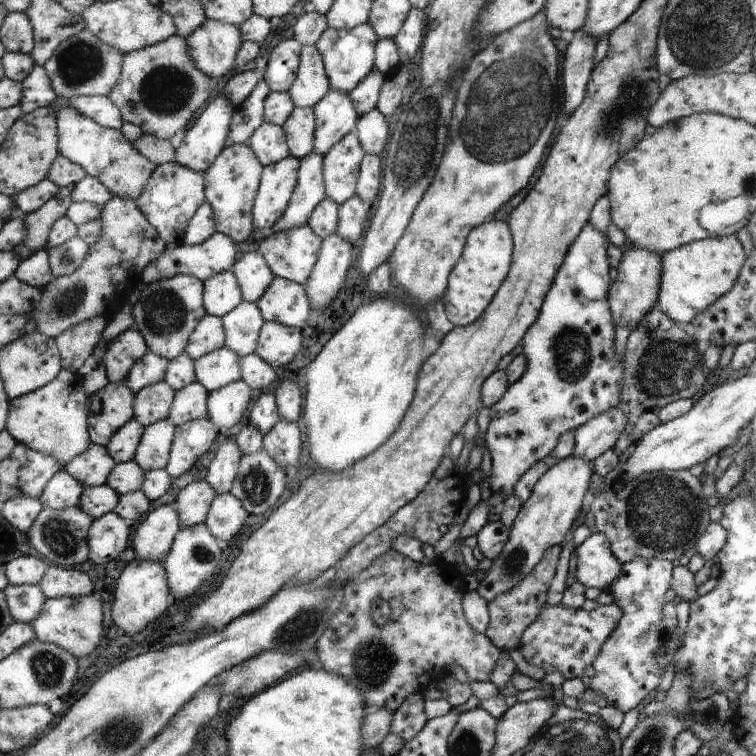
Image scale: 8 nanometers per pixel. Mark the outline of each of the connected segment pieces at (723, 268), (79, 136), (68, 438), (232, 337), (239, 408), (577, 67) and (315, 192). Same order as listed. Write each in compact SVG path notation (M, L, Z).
M735 235L694 241L664 253L656 306L674 322L690 324L698 314L732 290L746 258L744 248Z
M65 106L59 110L59 131L61 154L82 165L89 175L102 180L116 197L138 200L146 192L158 166L138 150L123 129L102 126L78 107Z
M62 369L50 384L30 394L11 399L7 430L20 443L45 455L52 455L68 466L92 446L90 417L90 396L85 390L81 375L73 370Z
M243 301L223 317L226 328L226 348L243 356L255 352L260 329L265 323L263 313L255 302Z
M242 379L210 392L207 401L207 418L219 428L232 428L244 418L252 390Z
M583 28L573 35L564 55L563 81L564 92L567 94L564 106L565 117L574 112L584 101L587 94L586 84L591 80L590 72L593 72L594 46L597 44L597 38Z
M312 151L299 160L298 187L283 216L271 226L272 232L284 233L308 224L308 218L326 200L326 182L323 178L325 158Z

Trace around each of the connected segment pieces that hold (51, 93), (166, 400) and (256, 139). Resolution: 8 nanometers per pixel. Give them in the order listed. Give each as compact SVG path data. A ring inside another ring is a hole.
M37 65L24 84L25 95L20 105L24 115L54 105L59 97L48 71L43 66Z
M162 381L139 392L135 404L134 420L149 427L168 419L168 412L171 412L172 396L174 396L172 389L166 381Z
M262 123L247 140L264 166L275 165L290 154L288 138L283 127Z

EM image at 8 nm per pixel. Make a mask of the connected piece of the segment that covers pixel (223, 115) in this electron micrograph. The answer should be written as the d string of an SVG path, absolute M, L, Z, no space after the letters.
M222 90L218 91L212 102L209 102L208 106L205 106L204 110L193 119L185 132L180 146L175 149L175 162L196 172L205 173L225 147L233 110L234 107L230 106L229 100L223 95Z

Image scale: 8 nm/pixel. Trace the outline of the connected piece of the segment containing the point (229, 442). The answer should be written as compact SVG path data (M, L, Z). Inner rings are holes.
M234 437L228 438L218 448L204 479L214 488L217 496L231 492L231 486L238 476L239 462L242 460L242 456L243 454Z

